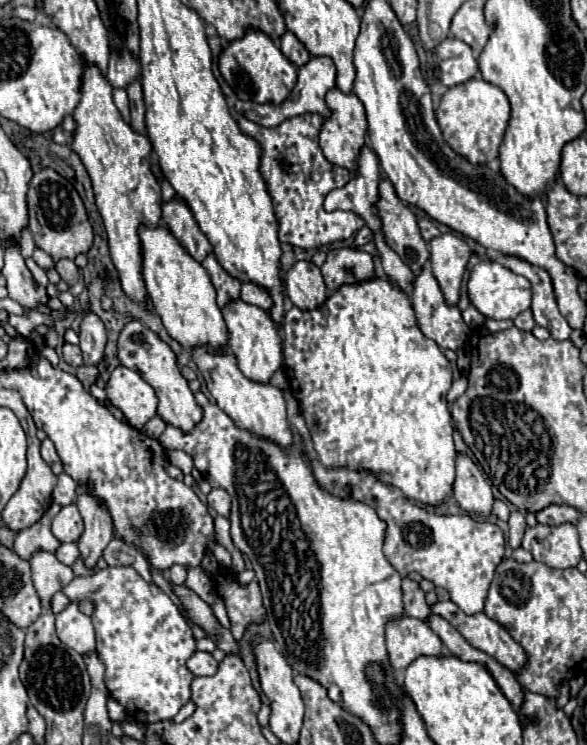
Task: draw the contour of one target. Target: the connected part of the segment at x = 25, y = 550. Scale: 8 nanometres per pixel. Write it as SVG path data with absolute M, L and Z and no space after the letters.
M52 504L44 516L30 528L24 528L16 534L16 540L14 540L14 548L16 548L16 554L24 560L28 560L34 552L38 550L48 550L48 552L56 552L56 548L60 546L60 542L54 538L54 534L50 532L50 522L52 518L58 514L60 506L58 504Z

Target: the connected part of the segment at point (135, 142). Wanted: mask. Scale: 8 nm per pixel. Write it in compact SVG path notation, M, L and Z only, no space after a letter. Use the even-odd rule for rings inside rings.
M84 68L82 100L74 110L74 120L78 128L74 132L72 148L92 178L96 206L104 220L112 264L118 272L122 290L132 302L148 302L150 298L142 278L140 228L156 228L162 222L160 184L152 172L150 140L134 132L122 120L112 102L112 86L104 76L98 76L98 68Z

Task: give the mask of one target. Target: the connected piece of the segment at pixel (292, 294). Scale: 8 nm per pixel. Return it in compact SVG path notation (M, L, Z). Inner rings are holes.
M296 262L286 274L286 294L300 310L320 308L328 298L320 268L312 262Z

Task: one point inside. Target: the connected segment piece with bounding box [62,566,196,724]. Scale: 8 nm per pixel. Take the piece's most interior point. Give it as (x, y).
(141, 636)

